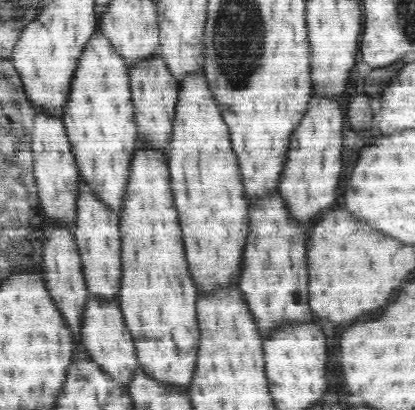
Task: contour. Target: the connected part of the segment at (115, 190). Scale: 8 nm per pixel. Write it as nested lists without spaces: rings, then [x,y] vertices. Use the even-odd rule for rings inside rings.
[[[101,33],[90,37],[87,47],[78,58],[70,99],[61,118],[81,180],[118,217],[123,209],[125,188],[139,135],[130,90],[129,67]]]

